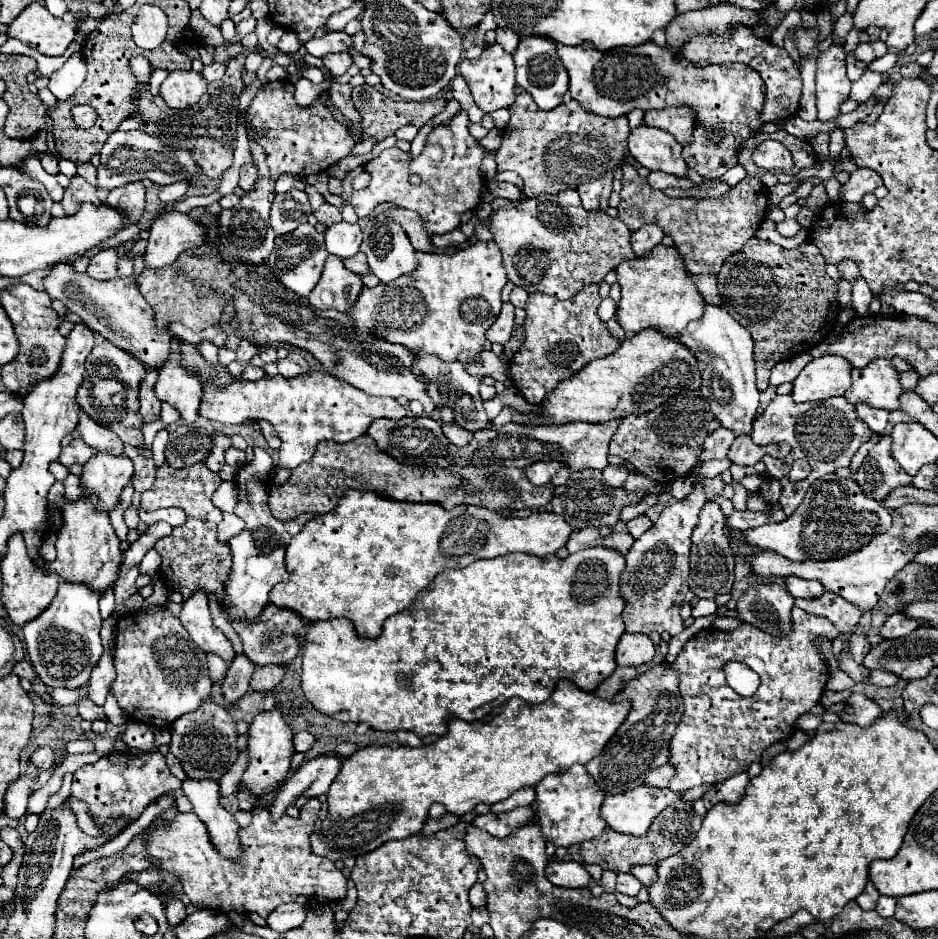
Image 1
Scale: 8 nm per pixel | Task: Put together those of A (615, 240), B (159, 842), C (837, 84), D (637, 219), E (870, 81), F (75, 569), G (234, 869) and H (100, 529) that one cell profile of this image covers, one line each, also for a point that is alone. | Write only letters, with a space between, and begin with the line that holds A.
A
B G
C
D
E
F H

